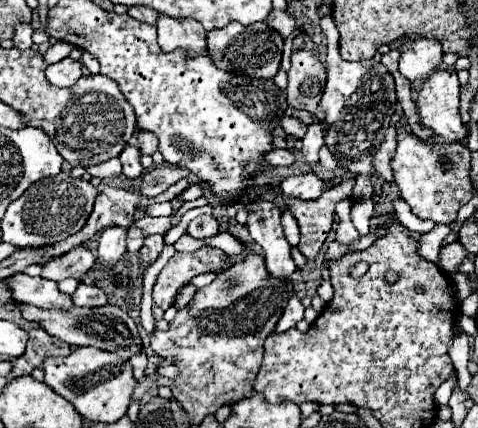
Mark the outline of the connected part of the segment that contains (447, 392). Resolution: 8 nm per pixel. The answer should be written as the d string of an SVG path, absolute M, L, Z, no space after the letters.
M450 373L450 377L448 377L448 379L436 389L436 393L434 393L436 403L440 403L440 405L448 405L448 399L450 399L450 395L452 395L454 383L456 383L456 373Z

